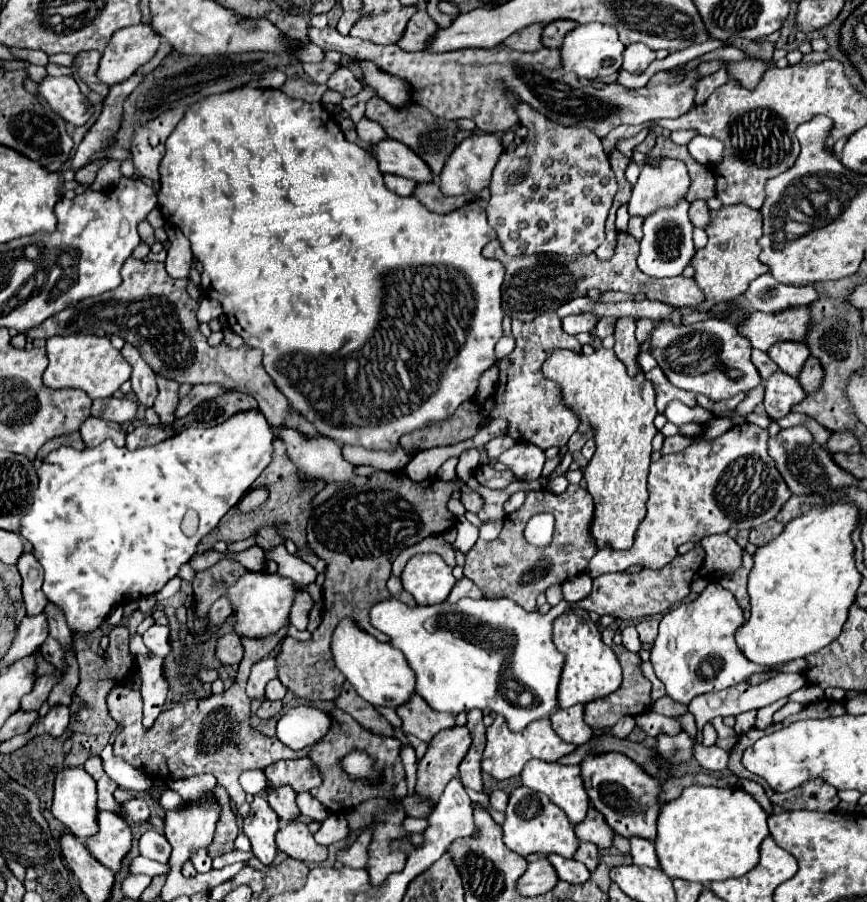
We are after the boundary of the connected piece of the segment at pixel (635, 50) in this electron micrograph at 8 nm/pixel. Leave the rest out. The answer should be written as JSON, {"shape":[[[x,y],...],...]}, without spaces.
{"shape":[[[631,43],[623,51],[623,69],[635,75],[643,73],[655,61],[655,51],[643,43]]]}

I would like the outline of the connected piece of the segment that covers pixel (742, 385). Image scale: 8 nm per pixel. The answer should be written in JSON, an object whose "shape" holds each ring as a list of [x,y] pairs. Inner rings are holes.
{"shape":[[[707,319],[707,321],[699,321],[699,323],[691,323],[691,325],[679,325],[679,327],[675,327],[671,323],[661,323],[653,329],[651,343],[653,343],[651,355],[657,359],[659,367],[663,369],[663,373],[667,375],[667,379],[675,387],[681,387],[681,389],[693,391],[693,393],[701,393],[701,395],[709,397],[711,401],[729,399],[729,397],[733,397],[741,391],[751,391],[761,383],[759,371],[751,363],[751,343],[749,343],[749,339],[743,337],[737,331],[737,327],[729,321]]]}

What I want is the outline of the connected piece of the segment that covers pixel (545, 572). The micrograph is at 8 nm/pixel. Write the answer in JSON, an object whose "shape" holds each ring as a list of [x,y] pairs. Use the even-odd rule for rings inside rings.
{"shape":[[[569,485],[561,495],[545,489],[529,491],[523,507],[507,515],[503,531],[495,541],[485,543],[479,539],[465,553],[463,573],[483,591],[483,597],[505,597],[521,605],[525,611],[535,611],[535,597],[541,591],[587,569],[591,557],[597,551],[595,539],[591,537],[593,513],[595,507],[591,495],[579,485]],[[535,513],[551,513],[555,517],[553,543],[545,549],[525,545],[523,539],[523,527]]]}

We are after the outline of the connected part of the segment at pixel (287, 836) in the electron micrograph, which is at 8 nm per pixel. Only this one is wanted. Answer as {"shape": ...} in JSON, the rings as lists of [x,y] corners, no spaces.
{"shape":[[[287,823],[277,831],[277,847],[293,859],[321,863],[327,859],[327,847],[317,845],[305,823]]]}

